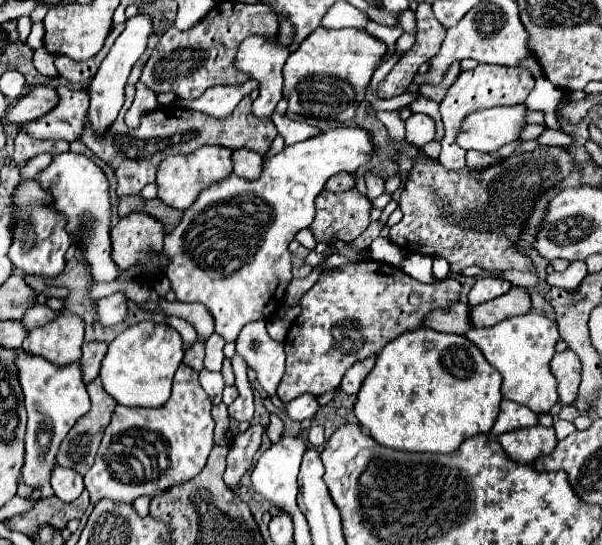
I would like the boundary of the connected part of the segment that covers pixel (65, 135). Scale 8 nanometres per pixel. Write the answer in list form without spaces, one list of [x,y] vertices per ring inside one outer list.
[[[65,85],[59,87],[61,87],[59,103],[41,119],[19,125],[21,131],[27,131],[31,137],[37,139],[51,139],[51,141],[79,139],[89,107],[89,96],[82,91],[65,91]]]

